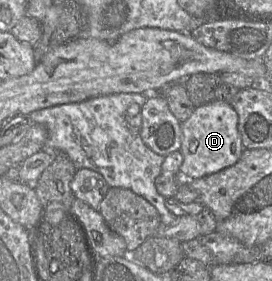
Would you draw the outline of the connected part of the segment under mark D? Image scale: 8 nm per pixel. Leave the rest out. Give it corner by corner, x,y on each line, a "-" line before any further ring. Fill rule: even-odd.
215,101
196,107
181,128
183,162
179,174
186,179
198,179
228,168
240,159
244,151
238,114
228,102

